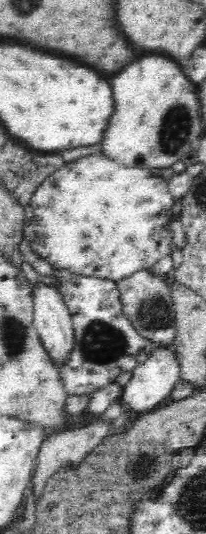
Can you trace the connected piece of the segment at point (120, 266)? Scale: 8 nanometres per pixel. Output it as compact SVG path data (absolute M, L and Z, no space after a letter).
M102 152L64 163L36 187L25 204L23 239L30 243L32 252L40 260L46 260L55 271L67 270L78 276L116 282L134 271L151 270L163 256L170 254L173 246L168 224L175 219L172 214L174 199L167 184L157 172L124 166Z

